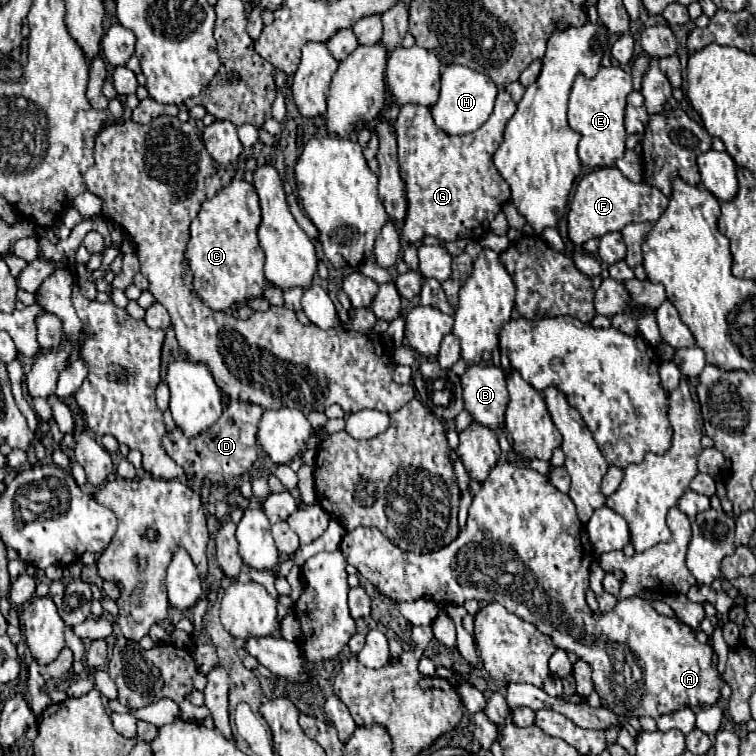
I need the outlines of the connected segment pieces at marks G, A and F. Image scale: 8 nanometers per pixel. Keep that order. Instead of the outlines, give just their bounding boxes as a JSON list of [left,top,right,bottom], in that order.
[[394,92,517,242],[341,462,724,718],[567,166,667,246]]

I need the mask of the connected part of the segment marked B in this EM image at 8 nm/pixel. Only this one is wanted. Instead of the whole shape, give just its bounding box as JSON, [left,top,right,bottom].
[461,364,509,428]

